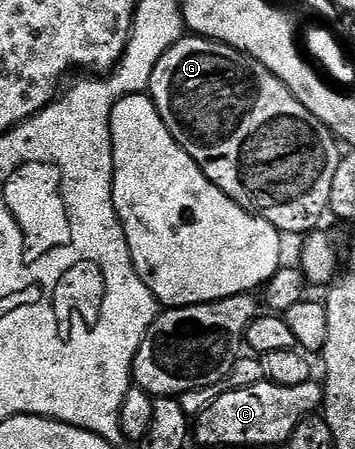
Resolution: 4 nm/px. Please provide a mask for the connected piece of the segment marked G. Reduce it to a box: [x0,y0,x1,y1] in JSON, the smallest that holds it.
[147,36,339,236]

